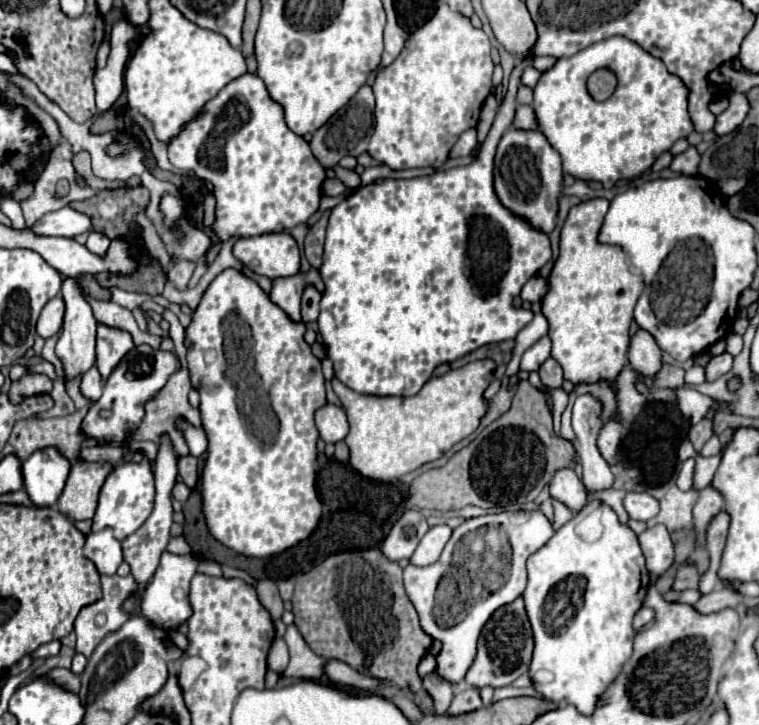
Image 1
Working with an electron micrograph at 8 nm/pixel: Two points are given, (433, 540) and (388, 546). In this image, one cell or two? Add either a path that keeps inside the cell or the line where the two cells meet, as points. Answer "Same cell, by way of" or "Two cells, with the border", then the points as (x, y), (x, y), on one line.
Two cells, with the border (410, 560), (418, 543), (420, 543), (420, 539), (428, 532), (429, 526)

